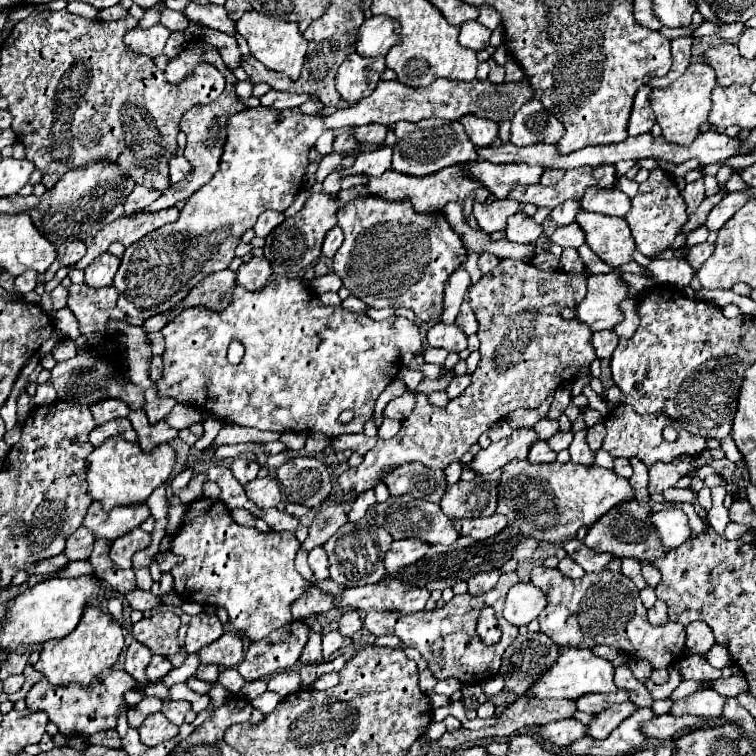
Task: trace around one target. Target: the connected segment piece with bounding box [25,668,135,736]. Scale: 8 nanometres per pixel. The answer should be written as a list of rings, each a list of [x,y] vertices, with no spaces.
[[[103,670],[93,682],[83,688],[83,686],[59,686],[57,690],[49,684],[47,678],[39,680],[25,696],[27,708],[29,710],[43,710],[47,712],[49,720],[59,726],[59,732],[69,734],[69,732],[81,732],[85,736],[91,736],[101,730],[115,728],[117,724],[117,714],[121,706],[125,706],[123,694],[133,688],[135,680],[125,672],[125,670]]]

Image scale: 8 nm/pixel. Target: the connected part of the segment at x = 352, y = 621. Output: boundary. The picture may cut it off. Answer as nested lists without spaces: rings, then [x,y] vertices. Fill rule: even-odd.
[[[349,610],[341,616],[339,620],[339,626],[337,626],[337,632],[341,636],[353,636],[357,630],[361,630],[363,622],[361,622],[361,614],[357,610]]]

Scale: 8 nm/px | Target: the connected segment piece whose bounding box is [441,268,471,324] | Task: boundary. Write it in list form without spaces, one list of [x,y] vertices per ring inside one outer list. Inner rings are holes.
[[[459,268],[447,282],[445,286],[445,308],[443,308],[443,314],[441,314],[441,322],[445,324],[453,324],[455,322],[455,316],[459,312],[459,306],[467,294],[471,286],[471,280],[469,280],[469,274]]]

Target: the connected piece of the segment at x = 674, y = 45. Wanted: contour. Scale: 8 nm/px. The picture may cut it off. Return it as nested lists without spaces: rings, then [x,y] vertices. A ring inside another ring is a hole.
[[[681,37],[671,42],[672,66],[665,78],[652,78],[649,82],[651,88],[663,88],[675,78],[682,76],[690,64],[692,38]]]

